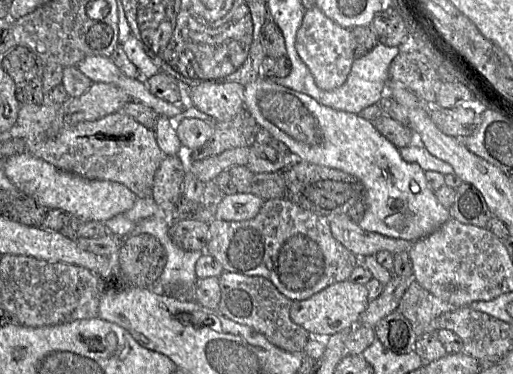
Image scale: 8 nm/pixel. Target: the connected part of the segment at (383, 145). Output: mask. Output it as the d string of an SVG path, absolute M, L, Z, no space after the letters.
M263 76L244 85L244 108L260 128L287 145L291 159L339 169L362 181L368 194L368 208L358 223L362 229L415 242L451 218L428 186L423 169L404 161L399 149L359 114L322 105Z

